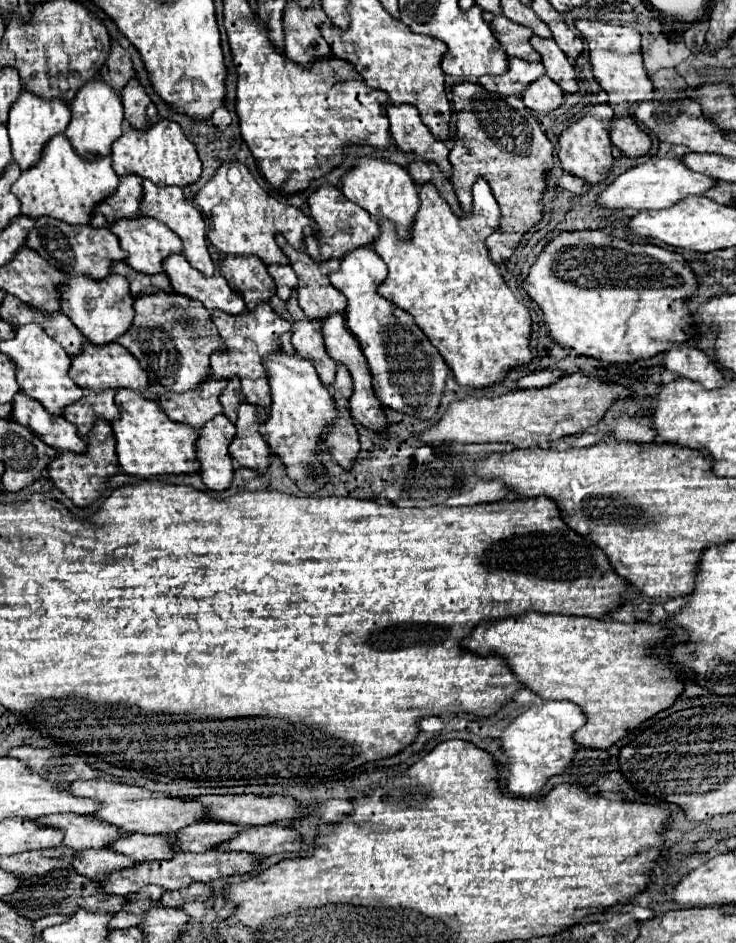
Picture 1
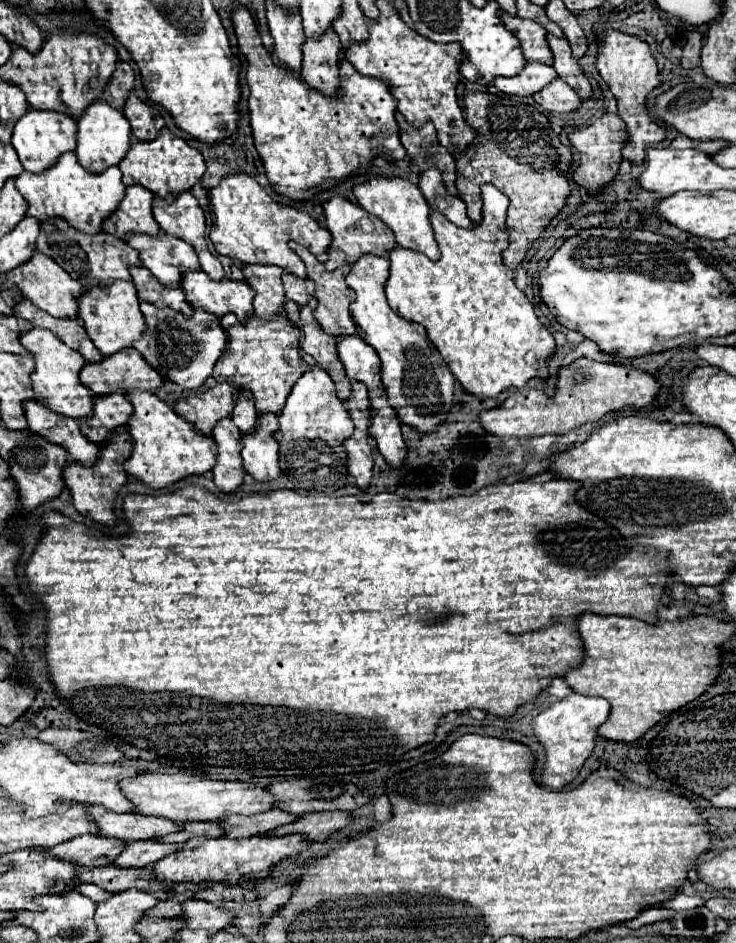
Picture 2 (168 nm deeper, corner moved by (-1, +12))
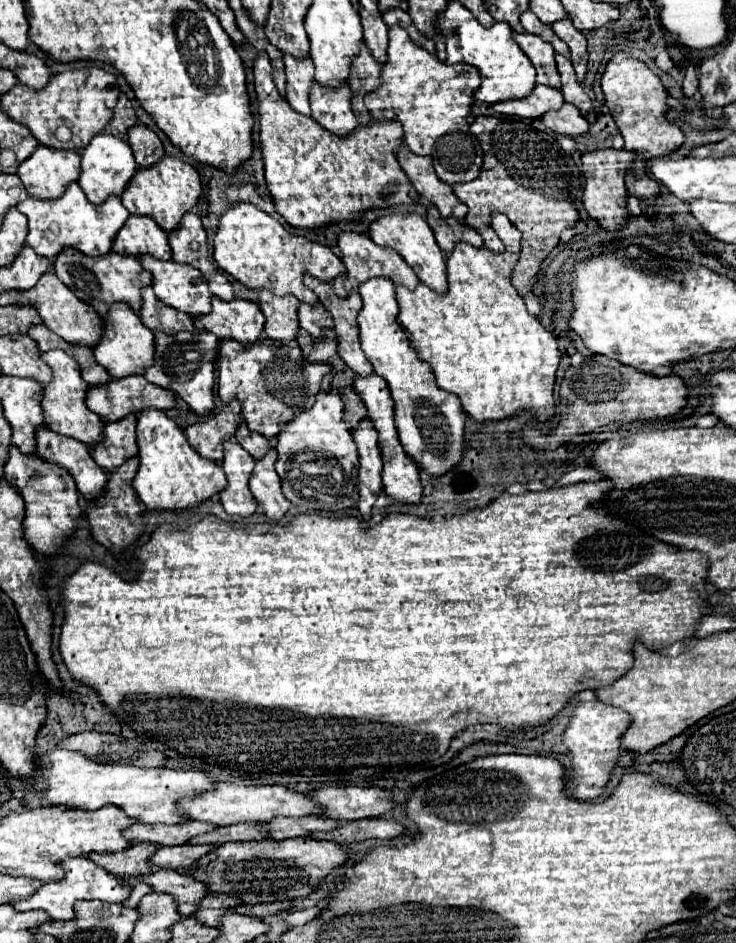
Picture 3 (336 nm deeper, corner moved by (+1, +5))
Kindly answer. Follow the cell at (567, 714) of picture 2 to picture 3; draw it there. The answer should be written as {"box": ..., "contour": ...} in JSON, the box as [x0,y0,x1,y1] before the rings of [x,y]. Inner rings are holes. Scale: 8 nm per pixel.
{"box":[564,702,632,800],"contour":[[[584,702],[574,710],[570,724],[564,732],[564,744],[572,760],[570,768],[570,790],[578,800],[592,800],[602,796],[606,784],[610,782],[612,770],[622,756],[620,738],[630,728],[632,718],[628,712],[608,706],[604,702]]]}

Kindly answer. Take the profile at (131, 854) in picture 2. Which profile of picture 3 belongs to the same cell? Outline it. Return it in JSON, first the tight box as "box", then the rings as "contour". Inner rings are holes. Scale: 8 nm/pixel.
{"box":[150,844,216,870],"contour":[[[182,844],[182,846],[162,846],[152,858],[150,864],[158,868],[172,868],[172,870],[182,870],[192,866],[196,860],[202,856],[210,854],[216,846],[214,844],[202,844],[202,846],[192,846],[192,844]]]}

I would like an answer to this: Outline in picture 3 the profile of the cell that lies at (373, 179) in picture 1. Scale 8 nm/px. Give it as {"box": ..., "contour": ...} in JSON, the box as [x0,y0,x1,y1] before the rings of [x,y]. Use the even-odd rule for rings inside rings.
{"box":[370,214,448,294],"contour":[[[400,214],[382,216],[370,226],[370,238],[372,238],[374,244],[378,244],[382,248],[396,250],[406,260],[406,264],[416,272],[420,282],[426,284],[430,290],[434,290],[438,294],[446,294],[446,290],[448,290],[446,260],[444,260],[444,254],[438,248],[434,234],[432,234],[430,226],[424,218],[420,218],[420,216],[400,216]]]}

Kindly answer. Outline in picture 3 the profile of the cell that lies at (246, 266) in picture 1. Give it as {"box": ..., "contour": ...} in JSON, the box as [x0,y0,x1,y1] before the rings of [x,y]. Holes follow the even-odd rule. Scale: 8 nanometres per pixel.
{"box":[260,290,300,344],"contour":[[[260,290],[260,310],[266,316],[266,338],[282,344],[294,342],[300,330],[298,306],[300,302],[294,296],[276,296],[270,294],[270,290]]]}

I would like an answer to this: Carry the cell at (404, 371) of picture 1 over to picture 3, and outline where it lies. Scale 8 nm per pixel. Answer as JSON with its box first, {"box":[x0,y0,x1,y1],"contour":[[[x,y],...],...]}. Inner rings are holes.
{"box":[358,278,466,476],"contour":[[[372,278],[358,288],[364,308],[358,314],[360,342],[366,358],[372,362],[378,376],[388,382],[396,410],[396,426],[404,452],[426,470],[430,476],[442,476],[460,464],[464,452],[464,422],[466,414],[456,394],[440,390],[434,382],[430,366],[418,360],[410,348],[406,332],[398,324],[398,302],[394,284],[388,278]]]}

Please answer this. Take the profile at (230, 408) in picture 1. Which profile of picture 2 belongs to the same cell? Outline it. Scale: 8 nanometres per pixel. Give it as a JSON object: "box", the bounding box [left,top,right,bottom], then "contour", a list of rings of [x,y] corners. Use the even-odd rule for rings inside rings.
{"box":[232,389,256,433],"contour":[[[240,389],[238,403],[236,403],[234,411],[232,411],[232,421],[234,421],[234,425],[242,433],[252,431],[252,427],[256,423],[256,409],[254,409],[254,399],[252,399],[252,393],[250,391]]]}

